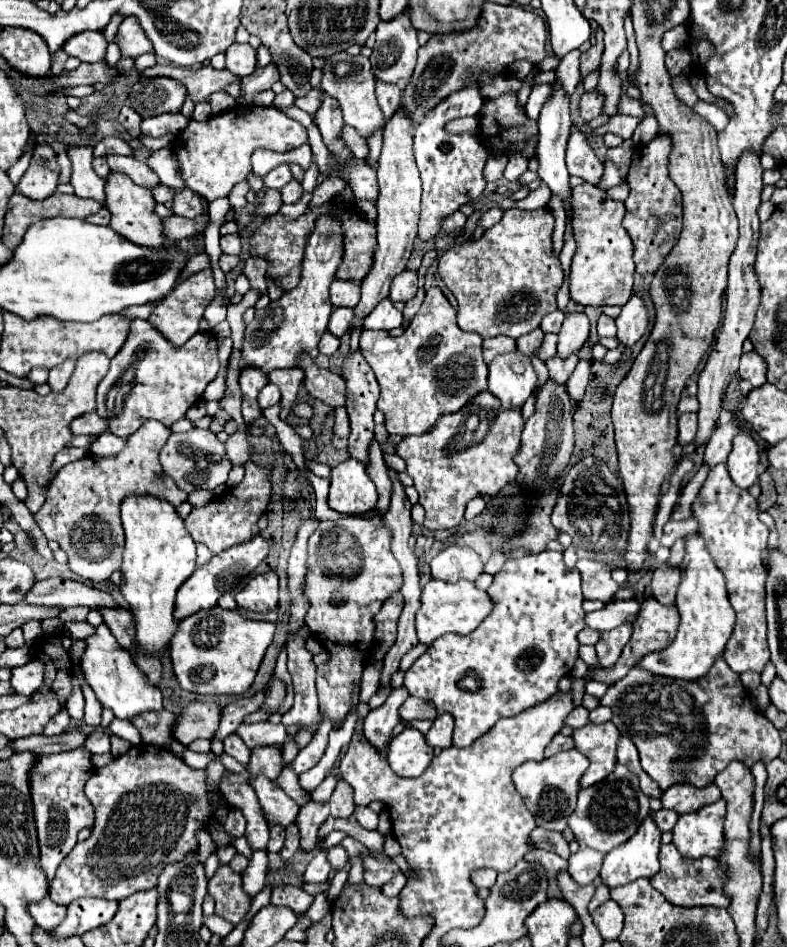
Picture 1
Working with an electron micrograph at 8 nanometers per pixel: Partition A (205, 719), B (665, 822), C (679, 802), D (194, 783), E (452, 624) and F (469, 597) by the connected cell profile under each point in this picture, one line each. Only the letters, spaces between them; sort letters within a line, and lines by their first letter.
A
B
C
D
E F

